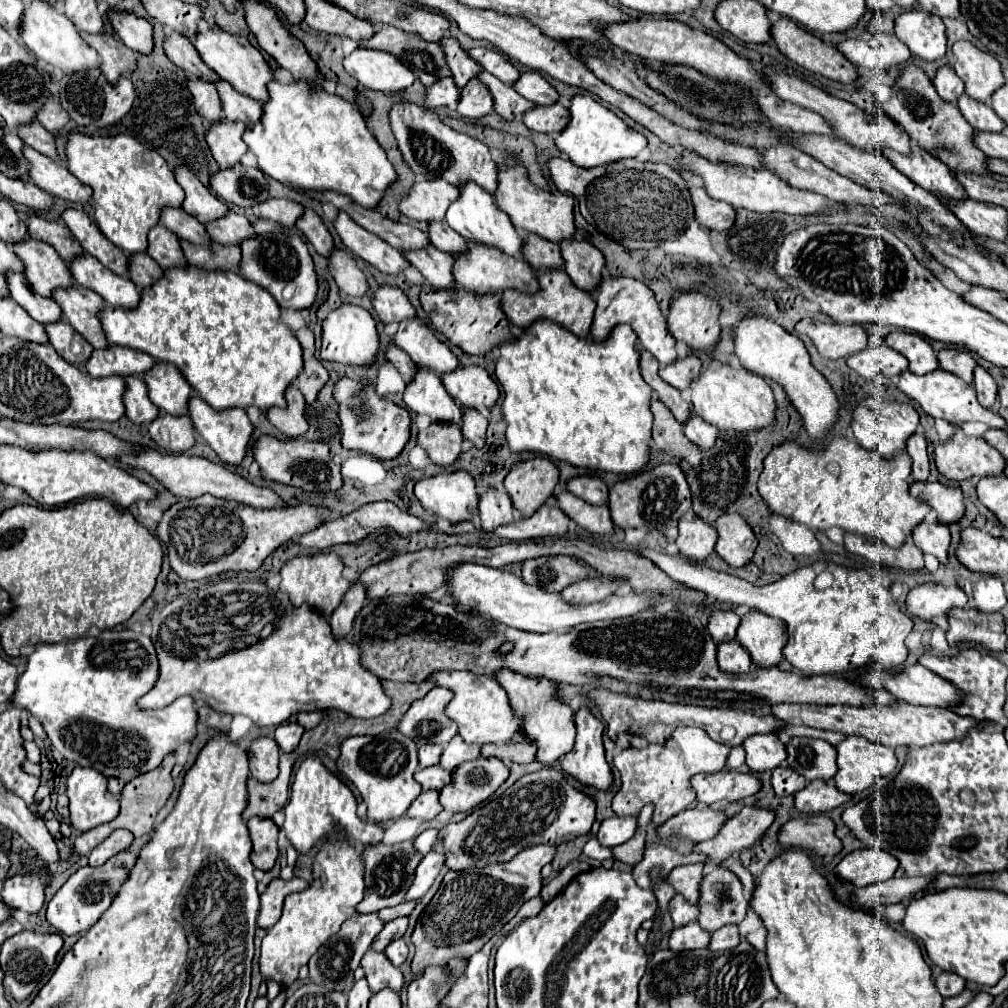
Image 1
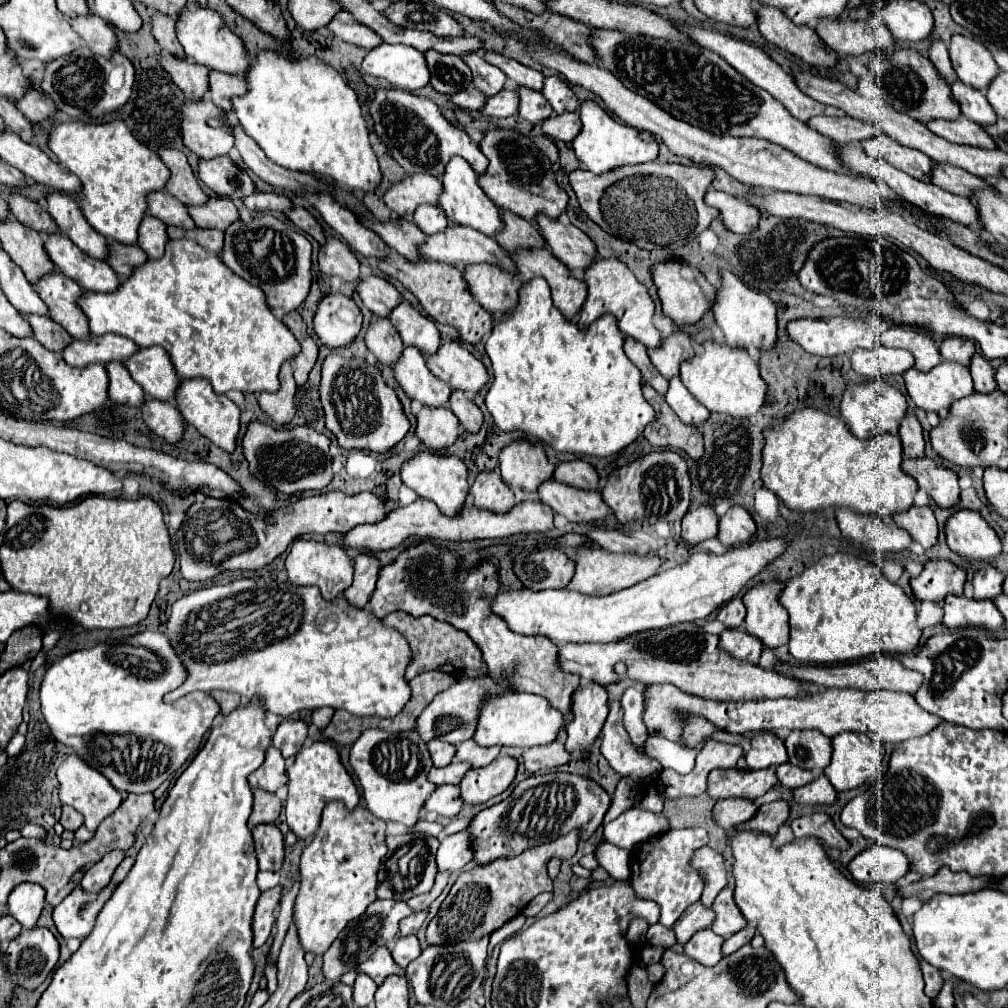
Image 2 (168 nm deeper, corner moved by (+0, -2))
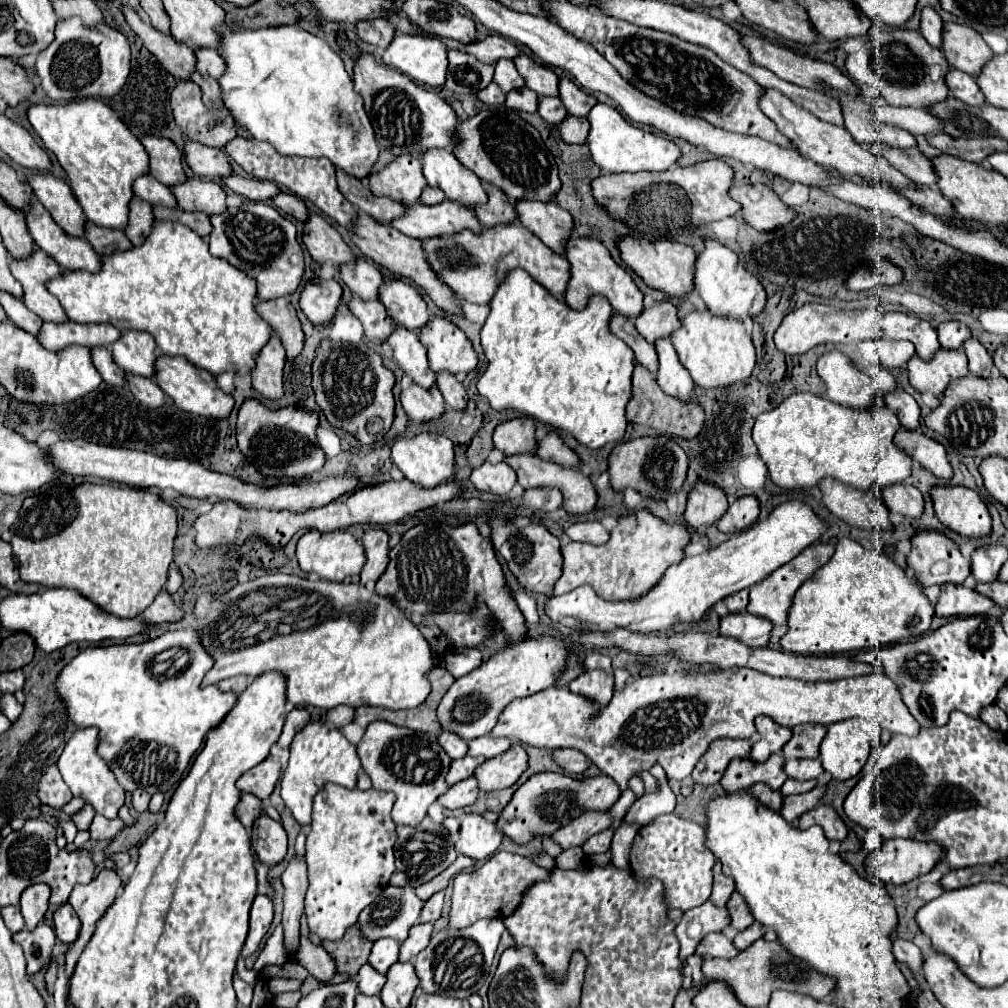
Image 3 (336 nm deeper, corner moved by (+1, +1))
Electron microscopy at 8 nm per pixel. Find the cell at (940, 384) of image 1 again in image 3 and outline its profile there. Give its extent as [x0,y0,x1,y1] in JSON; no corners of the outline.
[908,349,968,397]

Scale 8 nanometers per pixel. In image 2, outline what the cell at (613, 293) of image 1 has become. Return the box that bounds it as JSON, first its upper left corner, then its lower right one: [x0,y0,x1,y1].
[577,258,661,348]

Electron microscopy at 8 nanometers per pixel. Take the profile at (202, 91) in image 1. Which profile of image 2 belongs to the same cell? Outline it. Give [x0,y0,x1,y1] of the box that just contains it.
[159,52,209,100]

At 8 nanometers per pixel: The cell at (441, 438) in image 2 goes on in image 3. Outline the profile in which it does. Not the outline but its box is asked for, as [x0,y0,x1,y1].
[400,385,446,423]

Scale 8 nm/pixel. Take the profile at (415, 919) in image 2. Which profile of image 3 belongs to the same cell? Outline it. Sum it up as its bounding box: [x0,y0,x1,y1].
[420,891,444,923]

